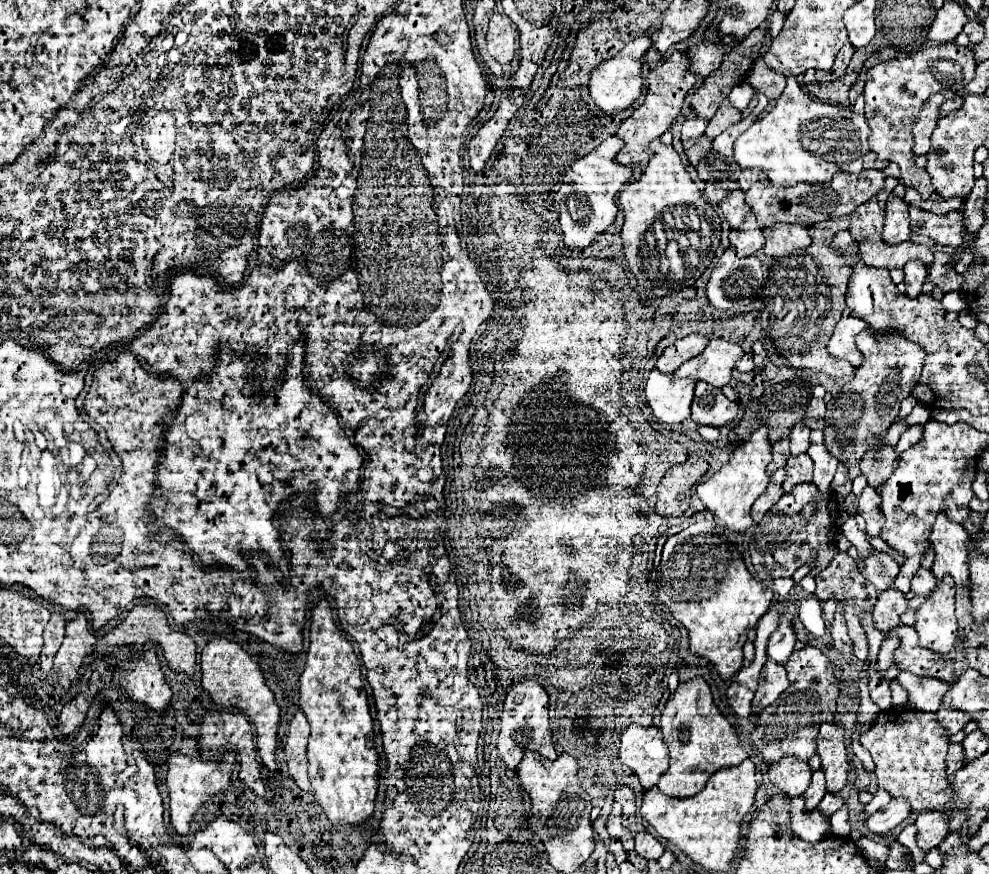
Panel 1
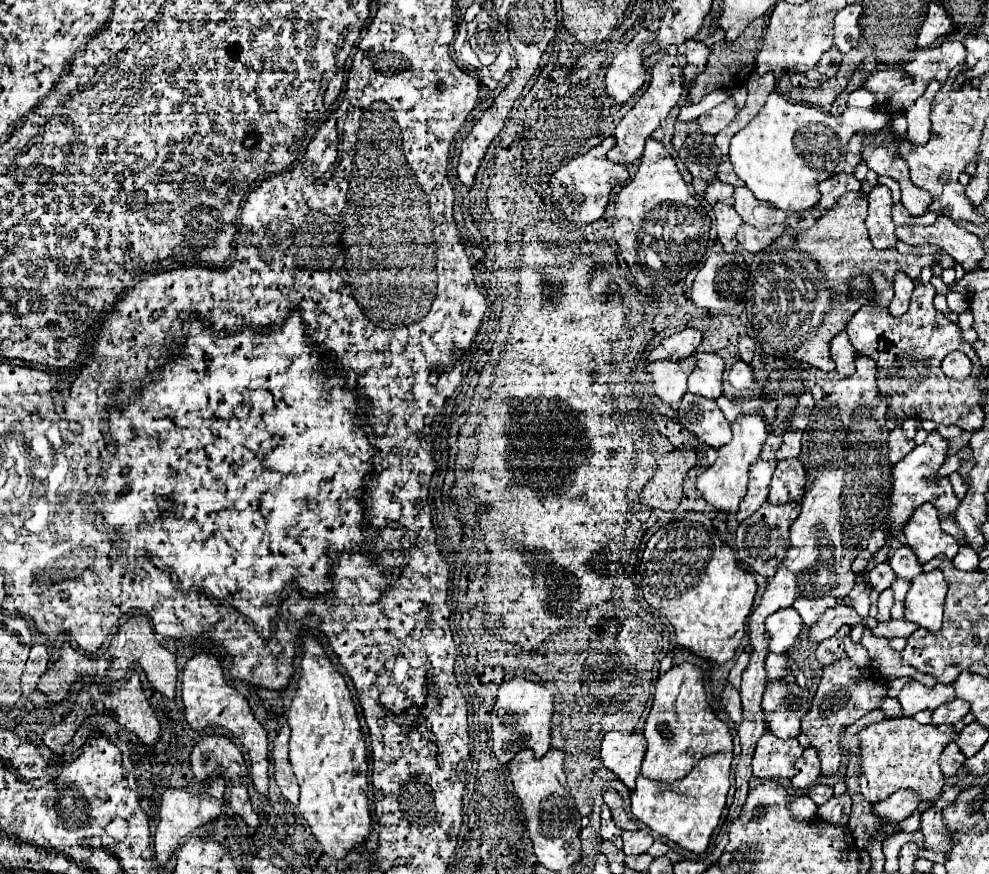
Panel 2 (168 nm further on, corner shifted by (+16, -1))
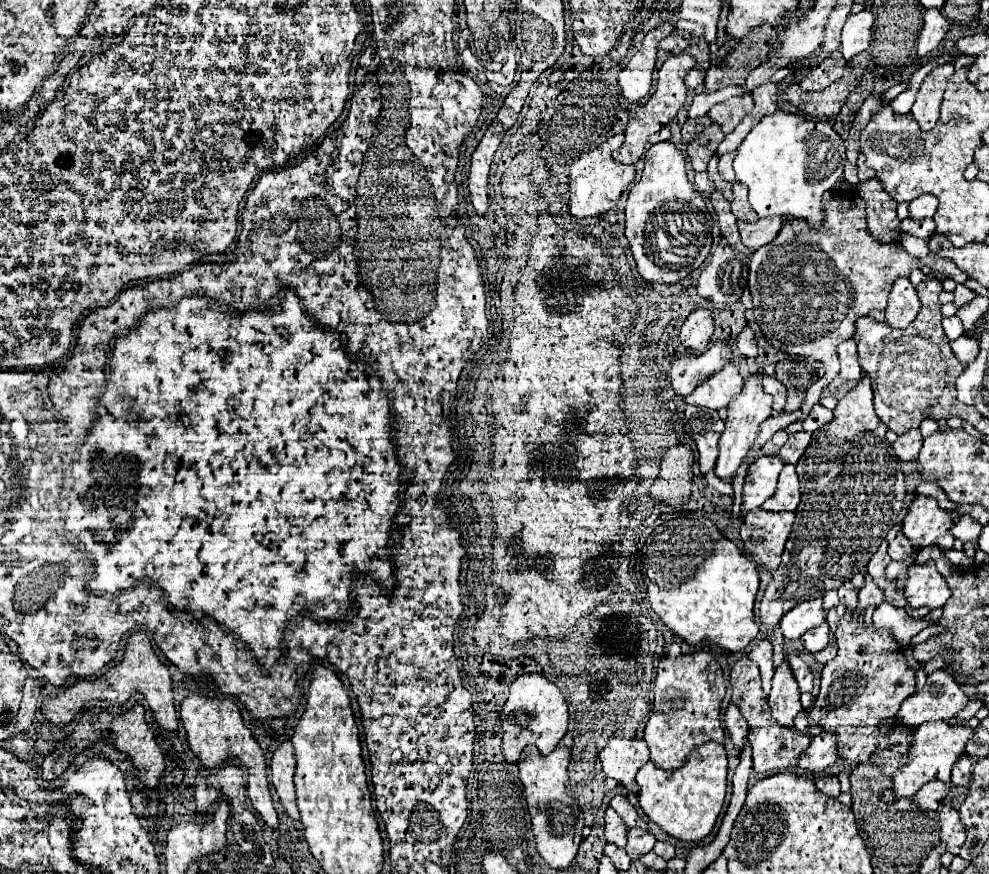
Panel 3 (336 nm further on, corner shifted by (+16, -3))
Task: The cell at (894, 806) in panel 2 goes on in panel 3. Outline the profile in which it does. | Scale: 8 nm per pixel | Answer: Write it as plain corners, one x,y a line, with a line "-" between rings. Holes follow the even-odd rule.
928,782
922,786
920,792
916,792
912,796
912,802
916,802
916,806
920,806
922,810
936,810
940,800
946,798
946,794
950,792
950,784
944,782

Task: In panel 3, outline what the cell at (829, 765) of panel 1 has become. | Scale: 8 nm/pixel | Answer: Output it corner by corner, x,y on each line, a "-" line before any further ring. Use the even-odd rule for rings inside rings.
864,574
864,586
858,594
858,606
854,618
844,614
838,630
836,644
838,654
822,670
820,694
814,706
808,710
808,722
820,726
822,732
836,734
838,758
860,764
866,762
878,746
878,726
886,718
894,718
900,704
914,692
914,670
906,664
902,646
898,646
888,630
876,630
874,626
858,626
858,612
882,602
882,590
872,582
870,574

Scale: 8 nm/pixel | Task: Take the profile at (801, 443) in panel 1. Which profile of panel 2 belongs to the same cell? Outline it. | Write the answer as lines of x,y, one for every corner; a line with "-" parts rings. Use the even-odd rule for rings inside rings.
788,428
784,432
784,442
776,452
776,460
788,460
788,458
798,458
802,448
802,432

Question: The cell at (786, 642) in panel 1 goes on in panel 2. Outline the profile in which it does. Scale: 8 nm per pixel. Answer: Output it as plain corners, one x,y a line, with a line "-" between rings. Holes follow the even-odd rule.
792,606
782,608
780,612
774,612
772,616
768,616
766,630
770,634
770,644
768,644
770,652
784,654
798,638
802,630
802,618

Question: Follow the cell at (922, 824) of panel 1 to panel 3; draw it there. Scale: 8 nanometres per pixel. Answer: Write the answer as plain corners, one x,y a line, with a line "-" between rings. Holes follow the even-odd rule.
942,804
938,808
938,818
940,818
940,840
946,844
946,850
950,854
958,854
966,840
966,832
960,822
958,810
954,810
948,804

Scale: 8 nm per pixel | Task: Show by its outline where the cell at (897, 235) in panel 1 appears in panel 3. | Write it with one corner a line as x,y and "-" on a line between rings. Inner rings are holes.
872,178
868,182
860,182
856,186
856,192
866,202
868,232
878,242
894,242
898,238
898,224
900,224
900,218
896,216
898,204
882,188
882,182
878,178

